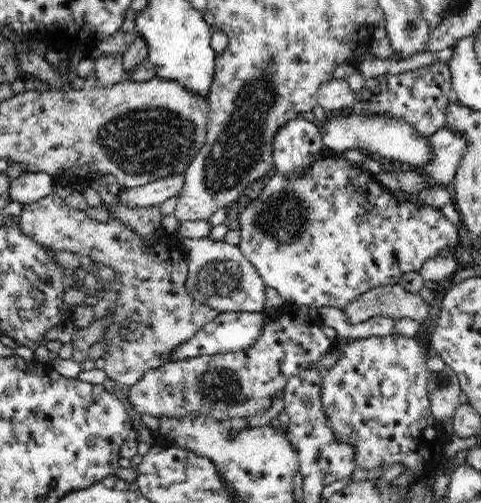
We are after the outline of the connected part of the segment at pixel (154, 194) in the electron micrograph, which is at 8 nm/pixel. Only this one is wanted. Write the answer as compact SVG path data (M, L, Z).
M185 173L176 174L134 189L121 188L118 192L120 204L138 209L145 206L160 205L165 200L178 197L185 184Z

